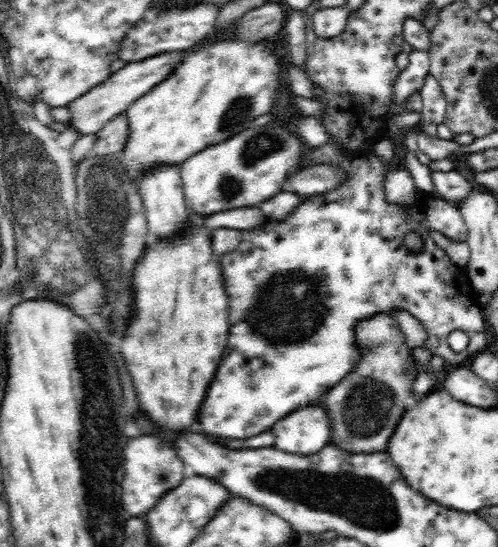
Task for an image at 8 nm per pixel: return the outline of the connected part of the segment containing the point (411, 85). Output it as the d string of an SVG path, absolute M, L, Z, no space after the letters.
M413 48L408 52L408 64L399 72L393 88L393 102L396 107L408 98L416 89L420 91L423 82L429 75L429 56L423 48Z

